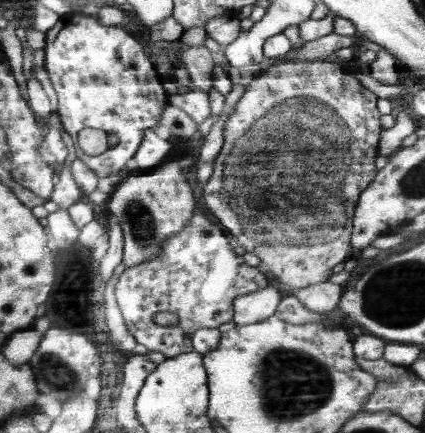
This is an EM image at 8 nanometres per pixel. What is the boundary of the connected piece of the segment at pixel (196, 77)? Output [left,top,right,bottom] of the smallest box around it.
[181,42,214,91]

